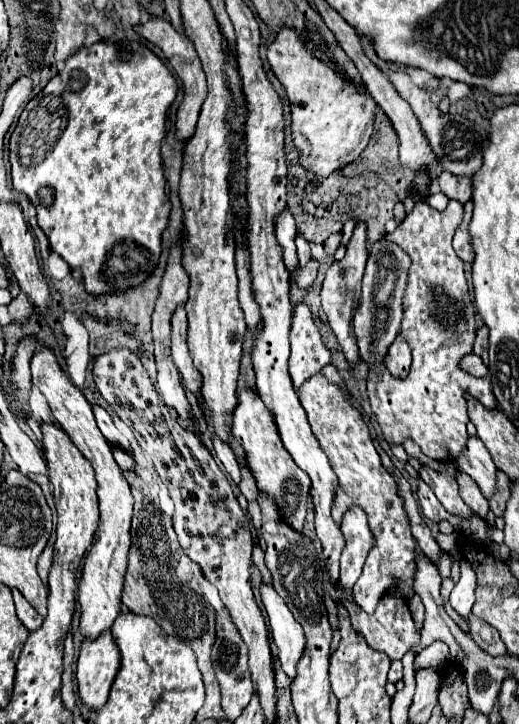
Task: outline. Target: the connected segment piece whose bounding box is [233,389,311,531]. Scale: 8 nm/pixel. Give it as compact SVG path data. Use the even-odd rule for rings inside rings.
M241 389L239 391L239 405L233 413L233 437L243 445L247 453L247 463L253 471L253 477L257 481L257 487L275 499L279 505L279 511L283 519L297 531L303 531L303 521L309 505L309 489L311 479L303 469L299 469L293 461L293 457L287 453L287 449L281 443L273 413L263 405L261 397L253 389Z

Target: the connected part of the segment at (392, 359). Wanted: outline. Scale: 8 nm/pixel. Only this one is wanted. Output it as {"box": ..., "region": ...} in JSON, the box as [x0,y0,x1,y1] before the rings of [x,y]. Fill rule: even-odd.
{"box":[385,333,411,377],"region":[[[401,333],[391,343],[391,349],[387,349],[385,367],[389,369],[389,373],[393,377],[407,377],[407,373],[409,373],[409,367],[411,367],[411,349],[409,349],[407,341],[401,337]]]}

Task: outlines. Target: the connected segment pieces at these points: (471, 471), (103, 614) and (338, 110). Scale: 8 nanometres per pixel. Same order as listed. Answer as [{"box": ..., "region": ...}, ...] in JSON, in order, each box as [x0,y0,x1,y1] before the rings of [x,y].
[{"box":[455,437,497,499],"region":[[[469,437],[463,453],[459,455],[459,459],[455,459],[455,465],[459,471],[467,473],[479,485],[479,489],[487,499],[495,493],[497,467],[481,439]]]},{"box":[31,349,133,639],"region":[[[51,349],[35,351],[31,359],[33,371],[33,385],[45,395],[49,409],[75,447],[83,453],[83,457],[91,463],[97,479],[97,497],[99,497],[99,529],[97,539],[91,551],[85,557],[77,599],[81,603],[81,635],[95,639],[101,631],[113,625],[115,617],[121,613],[121,591],[123,591],[123,577],[127,569],[127,553],[131,545],[131,511],[133,511],[133,495],[129,491],[127,481],[121,475],[119,465],[113,459],[113,451],[105,437],[101,435],[91,405],[87,403],[85,395],[71,383],[71,379],[59,367]]]},{"box":[267,29,377,177],"region":[[[293,29],[279,31],[277,39],[267,49],[267,61],[285,87],[291,105],[291,135],[299,151],[299,165],[319,177],[327,177],[355,161],[373,133],[373,113],[377,109],[373,97],[359,93],[347,77],[311,57]]]}]

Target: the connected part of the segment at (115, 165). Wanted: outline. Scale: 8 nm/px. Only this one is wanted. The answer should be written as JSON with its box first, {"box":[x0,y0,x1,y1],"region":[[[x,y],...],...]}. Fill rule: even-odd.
{"box":[9,41,177,295],"region":[[[123,41],[123,43],[93,43],[91,47],[79,49],[75,55],[71,55],[65,61],[65,69],[57,73],[23,109],[19,115],[19,121],[11,133],[9,139],[9,161],[11,161],[11,175],[13,175],[13,189],[21,191],[29,197],[29,201],[37,209],[37,223],[43,229],[43,233],[49,239],[49,245],[53,251],[57,251],[71,269],[81,269],[85,289],[91,295],[101,295],[101,293],[113,293],[113,289],[129,289],[139,283],[143,283],[151,271],[155,269],[159,255],[161,255],[161,233],[167,227],[169,221],[169,209],[171,203],[167,201],[165,195],[165,177],[161,169],[161,139],[165,137],[165,117],[167,109],[171,107],[173,99],[177,95],[177,83],[169,69],[163,65],[163,61],[149,51],[141,43],[133,41]]]}

